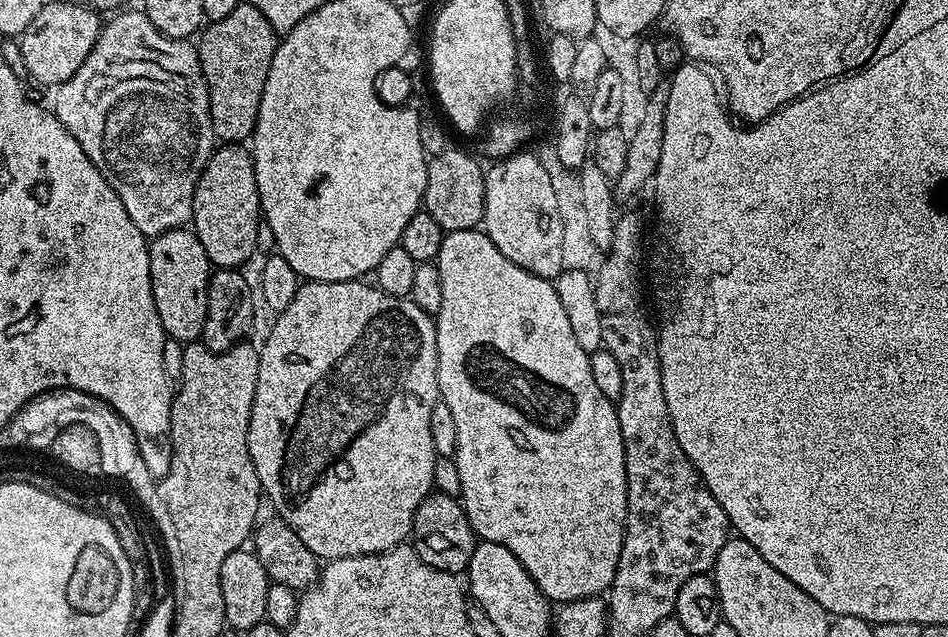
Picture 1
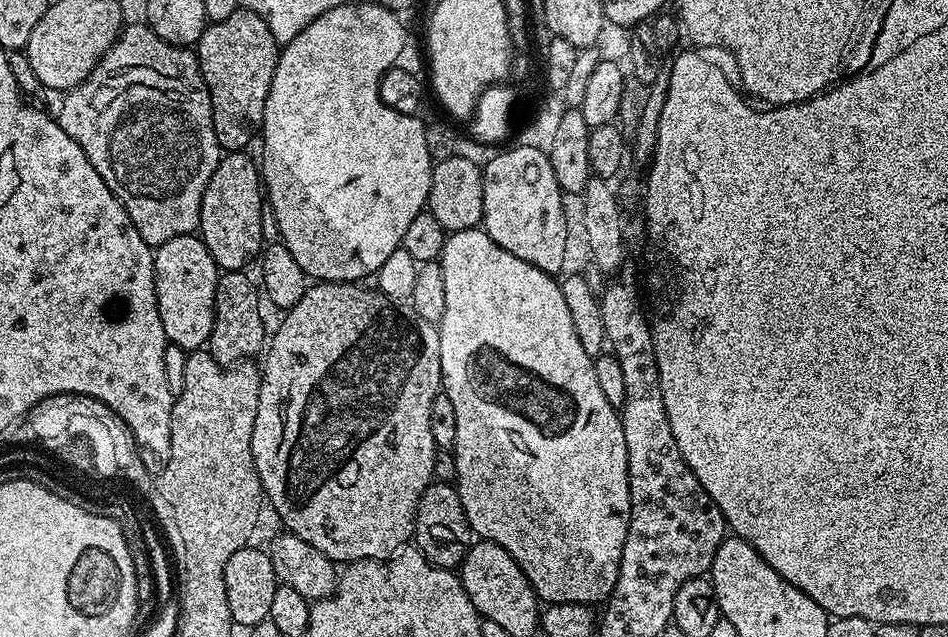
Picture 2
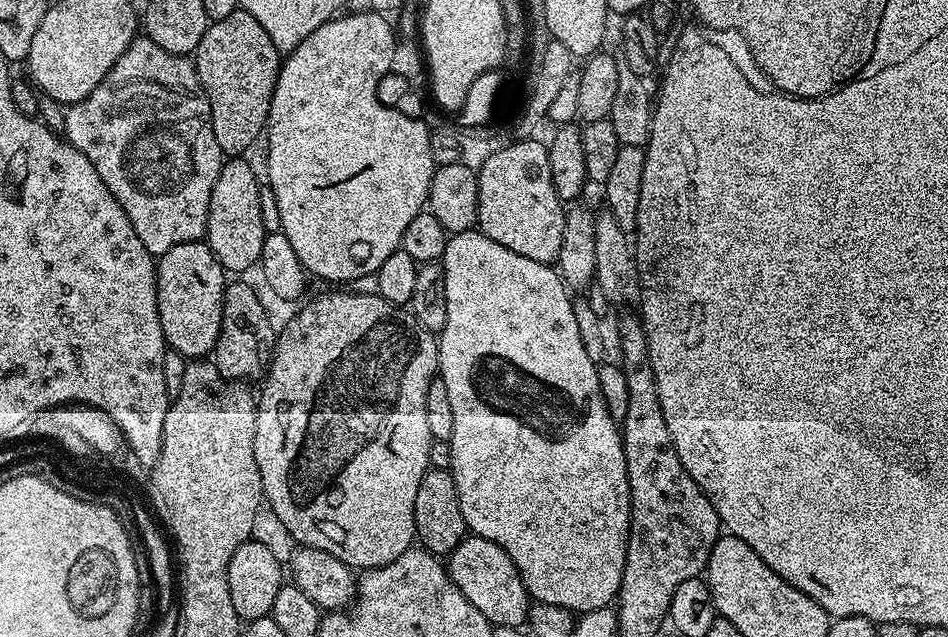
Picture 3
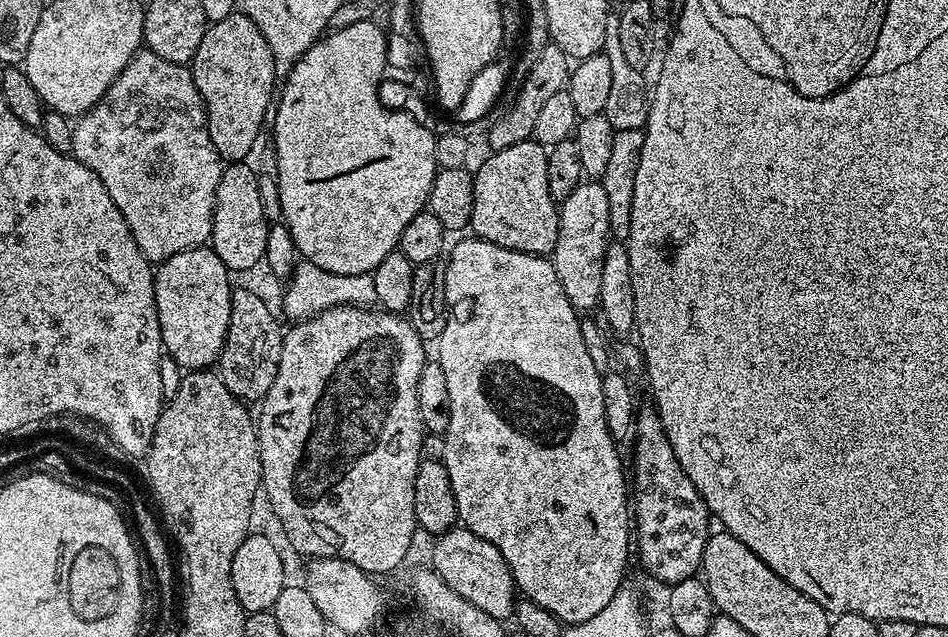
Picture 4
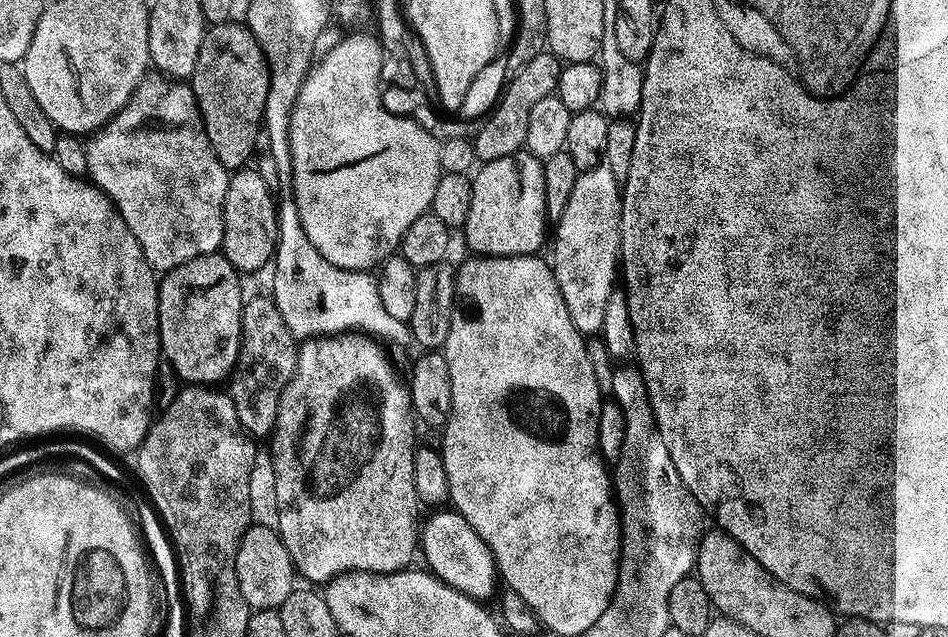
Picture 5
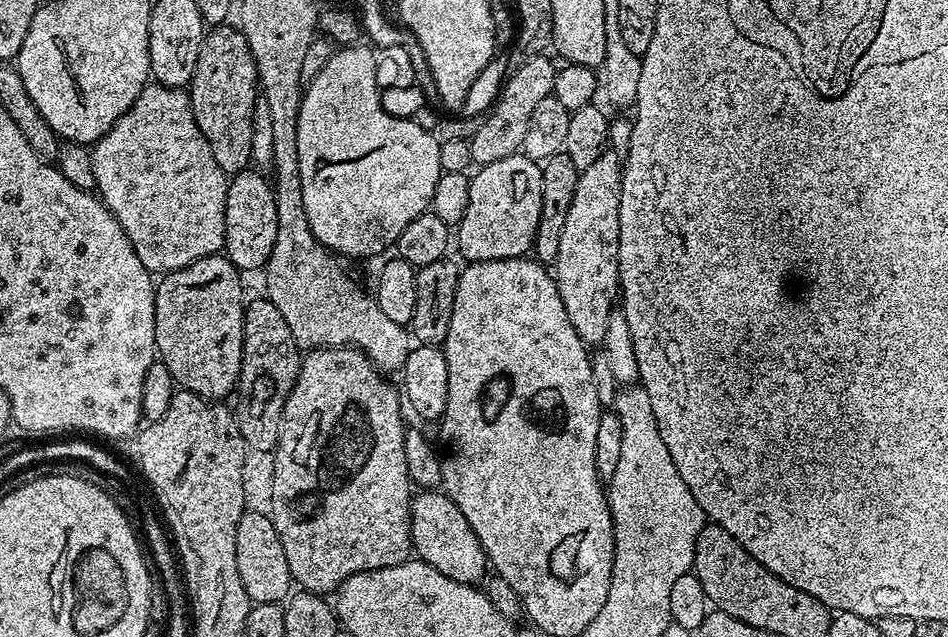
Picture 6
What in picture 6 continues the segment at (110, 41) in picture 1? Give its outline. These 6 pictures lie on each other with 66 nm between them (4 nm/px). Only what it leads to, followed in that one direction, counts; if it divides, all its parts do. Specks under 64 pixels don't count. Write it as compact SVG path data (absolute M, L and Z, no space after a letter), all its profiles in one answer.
M145 84L130 110L90 151L95 191L126 230L148 272L173 272L223 249L229 177L214 162L210 142L198 130L192 97L185 89Z

